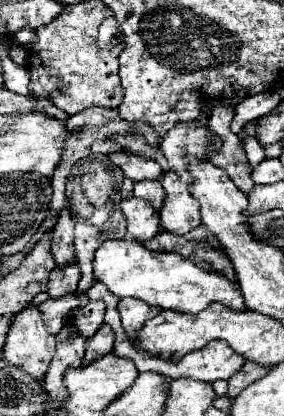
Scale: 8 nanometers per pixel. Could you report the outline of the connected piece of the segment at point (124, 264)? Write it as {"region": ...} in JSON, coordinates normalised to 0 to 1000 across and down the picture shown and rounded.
{"region":[[[377,575],[335,603],[327,661],[342,675],[370,680],[377,695],[419,719],[482,714],[567,743],[609,743],[680,757],[715,748],[750,724],[771,724],[813,743],[870,743],[842,690],[778,666],[771,656],[722,651],[673,623],[651,623],[623,608],[567,608],[511,599],[504,584],[461,575]]]}

